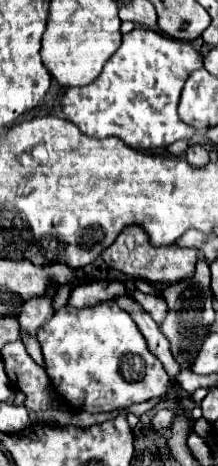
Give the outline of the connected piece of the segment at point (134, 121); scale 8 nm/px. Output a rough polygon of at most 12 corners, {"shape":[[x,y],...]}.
{"shape":[[136,27],[96,81],[68,87],[82,133],[162,149],[194,135],[178,117],[192,43]]}

